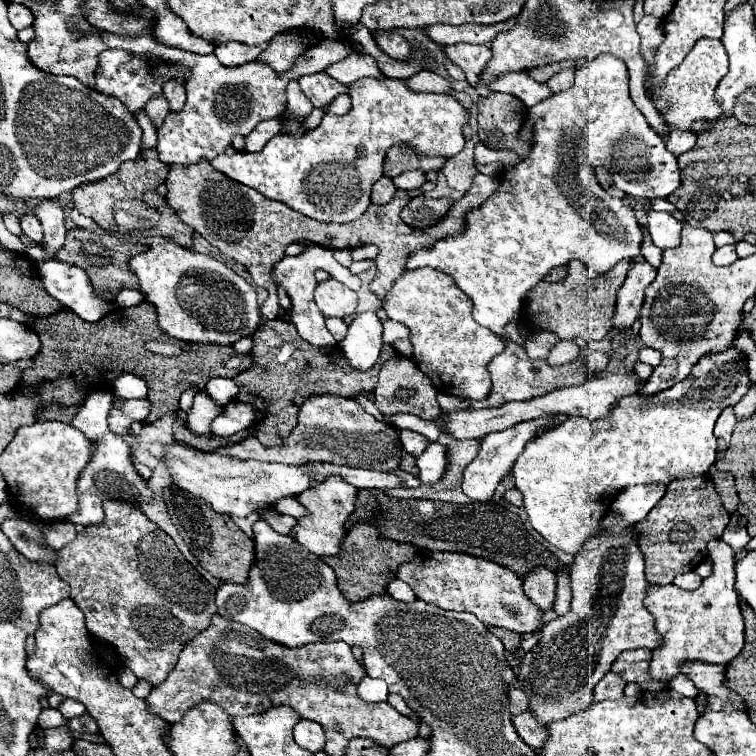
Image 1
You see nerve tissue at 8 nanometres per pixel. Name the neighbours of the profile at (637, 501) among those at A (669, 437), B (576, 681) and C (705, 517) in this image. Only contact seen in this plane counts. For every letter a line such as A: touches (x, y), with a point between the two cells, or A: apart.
A: touches (636, 485)
B: touches (627, 522)
C: touches (653, 506)

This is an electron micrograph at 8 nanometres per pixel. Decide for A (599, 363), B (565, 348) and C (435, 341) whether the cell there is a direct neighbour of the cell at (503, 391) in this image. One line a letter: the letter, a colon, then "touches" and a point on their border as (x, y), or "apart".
A: touches (585, 365)
B: touches (564, 363)
C: touches (489, 375)

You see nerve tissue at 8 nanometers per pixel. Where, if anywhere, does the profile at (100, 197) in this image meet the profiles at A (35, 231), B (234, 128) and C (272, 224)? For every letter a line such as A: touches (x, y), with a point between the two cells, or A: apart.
A: apart
B: touches (159, 159)
C: touches (179, 216)

